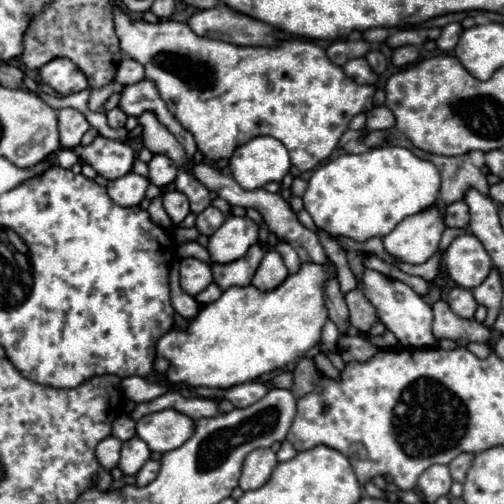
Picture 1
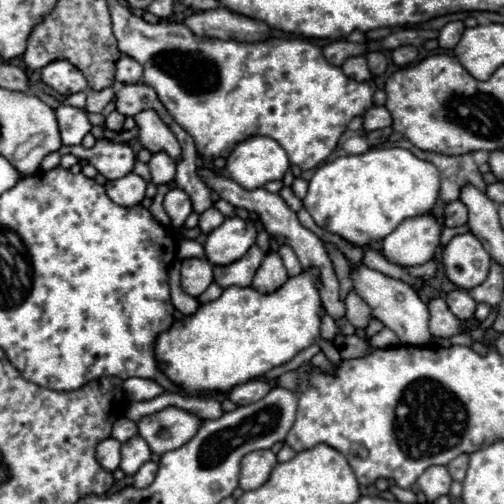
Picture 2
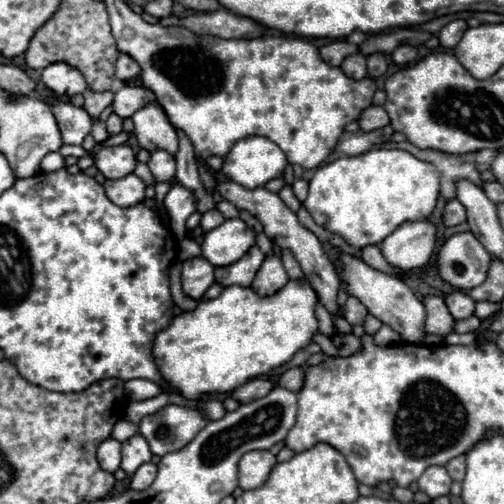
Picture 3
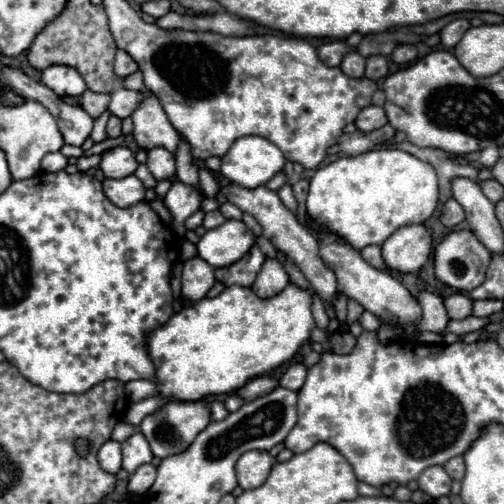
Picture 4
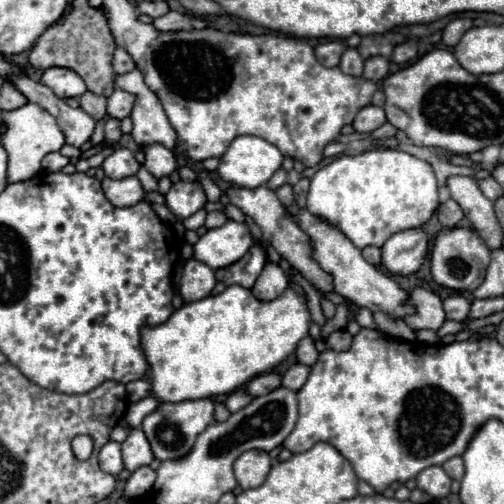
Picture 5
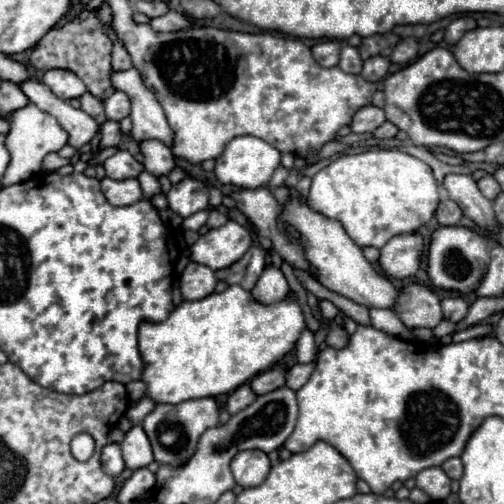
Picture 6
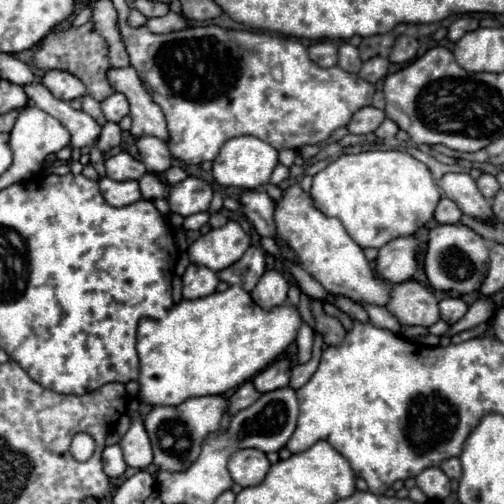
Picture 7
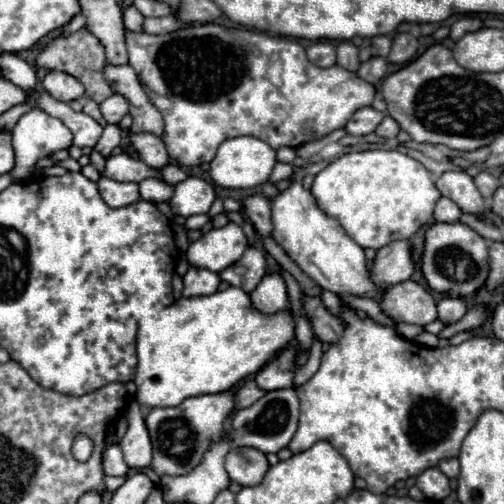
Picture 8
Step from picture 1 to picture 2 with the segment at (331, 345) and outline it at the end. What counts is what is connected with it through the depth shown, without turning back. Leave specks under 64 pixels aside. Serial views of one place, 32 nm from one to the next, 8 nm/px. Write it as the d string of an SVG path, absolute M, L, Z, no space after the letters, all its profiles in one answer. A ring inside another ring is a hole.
M322 310L322 326L320 326L320 332L326 340L334 340L334 336L338 334L338 328L336 328L336 322L326 314L326 310Z

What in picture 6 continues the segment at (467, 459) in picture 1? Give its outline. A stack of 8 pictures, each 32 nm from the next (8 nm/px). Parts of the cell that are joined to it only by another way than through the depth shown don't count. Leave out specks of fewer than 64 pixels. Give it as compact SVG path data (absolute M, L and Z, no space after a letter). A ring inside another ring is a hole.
M450 458L450 460L446 460L446 462L442 464L442 470L444 470L450 478L460 480L460 476L462 476L462 462L460 462L460 458Z

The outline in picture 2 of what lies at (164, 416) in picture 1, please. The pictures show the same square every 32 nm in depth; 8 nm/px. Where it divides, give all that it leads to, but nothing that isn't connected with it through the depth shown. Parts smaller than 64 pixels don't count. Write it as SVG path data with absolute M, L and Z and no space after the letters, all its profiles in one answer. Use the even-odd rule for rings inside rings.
M168 406L156 414L144 416L138 422L138 434L148 442L154 454L166 454L170 450L182 448L202 426L202 418L196 414Z

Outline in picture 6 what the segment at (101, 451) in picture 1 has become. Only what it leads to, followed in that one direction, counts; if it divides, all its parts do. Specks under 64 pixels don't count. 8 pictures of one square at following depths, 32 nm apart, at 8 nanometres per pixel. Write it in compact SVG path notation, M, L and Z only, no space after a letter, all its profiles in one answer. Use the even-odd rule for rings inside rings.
M108 444L102 450L102 468L112 478L116 478L116 476L120 476L124 472L126 464L122 460L122 452L120 452L120 446L118 444Z

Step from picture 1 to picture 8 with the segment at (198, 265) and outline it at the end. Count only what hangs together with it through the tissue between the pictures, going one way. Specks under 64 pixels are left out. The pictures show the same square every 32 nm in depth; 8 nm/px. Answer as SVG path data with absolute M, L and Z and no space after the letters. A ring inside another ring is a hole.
M188 268L184 274L184 296L206 296L218 290L220 276L206 268Z

